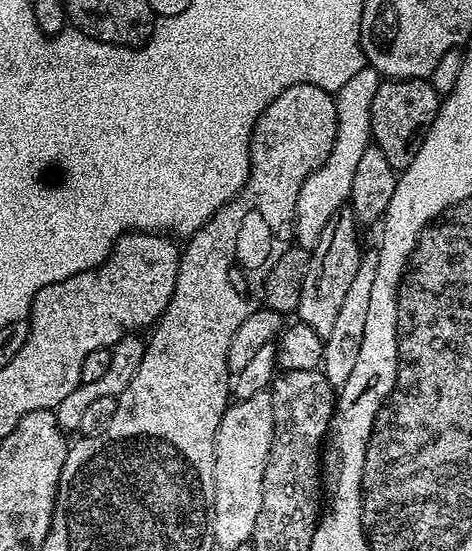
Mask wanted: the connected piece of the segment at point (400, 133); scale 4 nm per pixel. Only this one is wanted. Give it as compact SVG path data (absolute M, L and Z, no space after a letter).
M386 79L379 82L376 97L372 97L370 110L370 137L373 146L378 147L384 157L388 157L388 165L401 173L420 153L420 145L424 145L424 137L432 125L440 106L440 95L426 79Z

